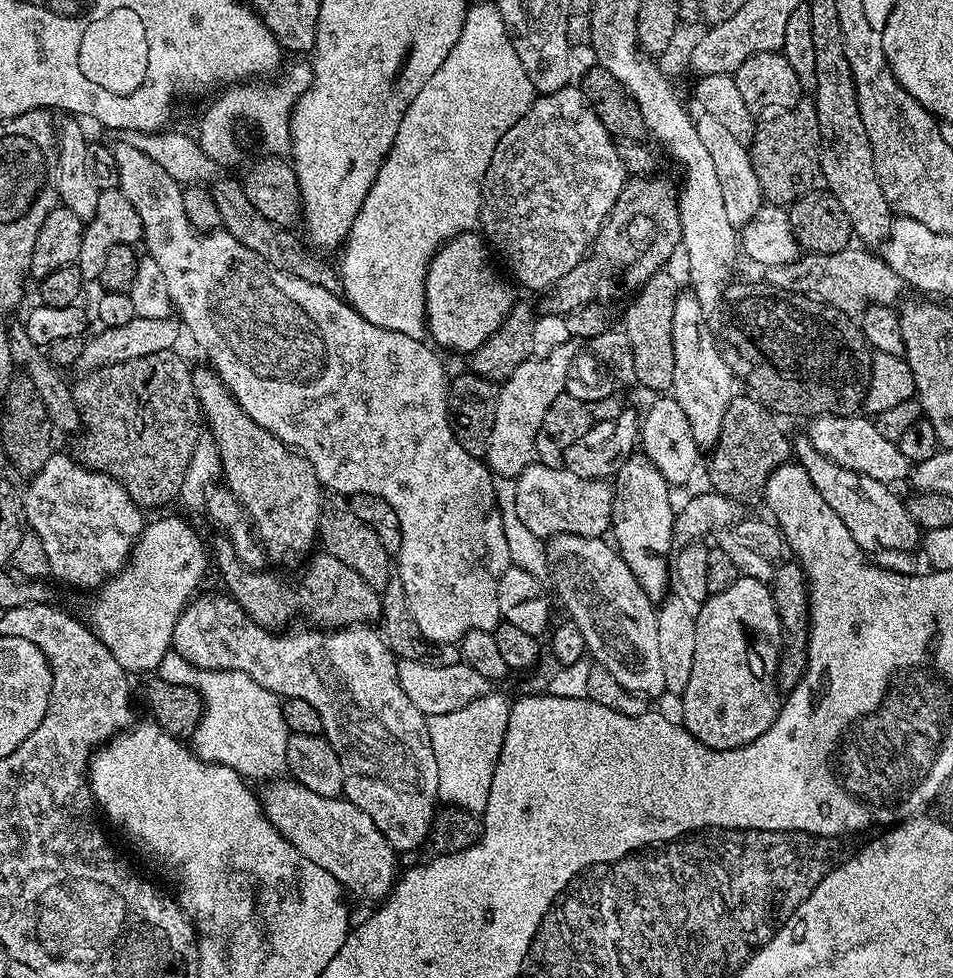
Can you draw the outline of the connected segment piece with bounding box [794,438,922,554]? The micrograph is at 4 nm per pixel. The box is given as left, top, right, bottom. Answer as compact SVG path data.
M801 438L797 444L795 441L794 456L806 474L810 474L814 490L826 498L826 506L830 506L830 510L834 510L834 514L846 522L846 530L850 530L854 542L858 542L863 552L875 554L882 548L912 552L915 544L917 547L921 543L922 529L914 522L914 518L910 518L907 503L903 499L899 500L889 485L846 466L838 466L838 462L822 455L807 438Z

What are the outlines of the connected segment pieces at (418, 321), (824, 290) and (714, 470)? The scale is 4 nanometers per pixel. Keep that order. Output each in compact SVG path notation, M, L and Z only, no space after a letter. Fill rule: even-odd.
M473 3L466 14L466 22L462 22L462 34L458 37L458 42L454 42L454 50L446 54L446 62L434 70L430 82L418 90L414 102L406 110L402 118L402 126L398 126L398 134L394 138L394 146L390 146L390 154L382 162L378 170L378 178L374 178L374 186L370 186L370 194L366 194L366 202L362 202L362 210L358 210L358 218L354 218L354 226L348 231L348 239L343 245L342 253L344 257L338 263L338 275L342 281L342 292L353 310L362 314L366 322L374 322L374 326L382 326L386 330L394 330L398 334L406 334L415 340L424 340L428 327L428 315L424 312L424 283L428 273L428 264L432 261L432 256L440 249L445 240L451 240L453 236L461 236L464 232L473 231L480 223L480 207L482 206L482 190L484 189L484 175L490 166L490 158L494 158L494 150L498 142L530 110L532 101L536 99L538 93L535 86L526 78L526 70L522 66L518 54L514 54L514 46L508 37L506 26L502 22L502 14L496 9L495 3L488 4Z
M849 246L834 254L804 254L794 262L767 269L767 283L787 292L796 292L800 296L809 296L819 304L837 308L839 312L849 314L863 313L872 304L896 306L901 303L900 295L906 292L902 277L894 274L890 266L875 251L860 246Z
M736 394L729 402L726 418L722 418L722 434L710 449L708 460L708 480L713 489L721 496L741 498L763 493L770 474L779 464L790 460L790 440L784 437L779 428L777 417L769 412L752 394Z

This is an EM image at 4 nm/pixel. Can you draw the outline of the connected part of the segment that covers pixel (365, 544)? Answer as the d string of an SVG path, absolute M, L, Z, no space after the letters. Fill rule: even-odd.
M329 491L321 499L318 530L320 531L318 540L323 551L338 558L338 562L346 562L346 566L350 566L350 570L362 574L362 578L366 578L366 582L370 582L372 588L383 590L388 585L389 578L394 575L393 557L386 550L386 546L382 546L382 542L378 542L374 530L370 530L370 526L366 526L366 522L357 518L354 510L350 510L349 497L339 492Z

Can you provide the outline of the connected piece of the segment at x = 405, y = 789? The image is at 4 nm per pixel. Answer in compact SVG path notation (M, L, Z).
M227 594L202 596L193 599L178 618L178 622L174 626L172 648L179 652L182 658L186 658L196 665L197 668L211 668L226 672L246 672L254 682L266 686L266 690L270 690L275 696L306 698L306 702L310 702L310 706L314 706L314 710L318 710L318 718L322 718L322 726L324 727L322 735L325 740L330 742L330 746L334 746L334 750L342 762L343 799L354 802L354 806L358 806L358 810L370 814L370 822L374 822L374 826L378 826L378 830L382 830L386 842L390 842L390 846L395 848L397 853L404 854L404 852L410 851L411 848L418 847L420 843L423 845L428 839L428 831L432 829L432 818L438 811L438 797L440 795L438 790L438 762L434 762L434 746L430 746L428 717L422 714L422 710L418 710L418 706L414 706L414 702L410 702L410 698L406 698L406 690L402 690L402 686L398 682L398 670L396 669L398 656L397 653L392 651L389 641L385 640L377 629L375 632L375 627L366 624L351 624L349 628L337 628L335 630L312 630L316 632L285 631L283 634L273 634L269 629L255 624L236 605L236 601L231 596Z

